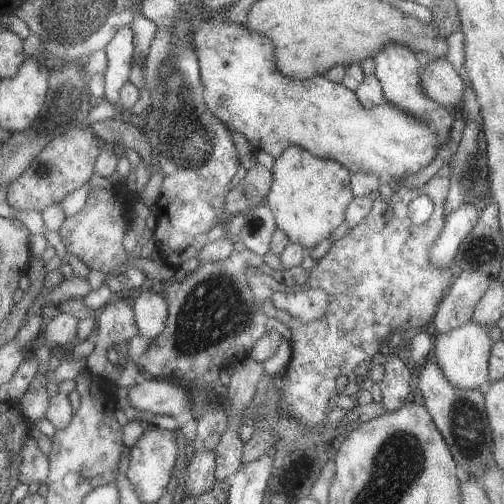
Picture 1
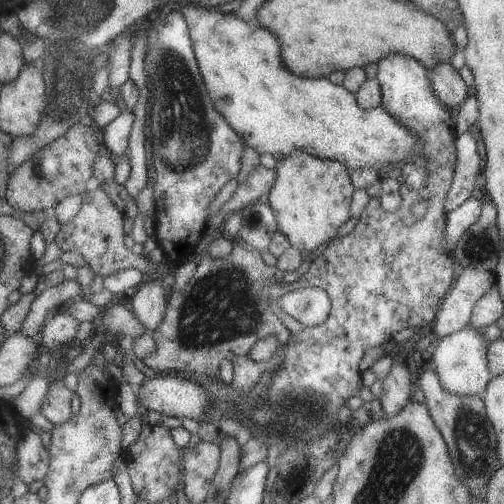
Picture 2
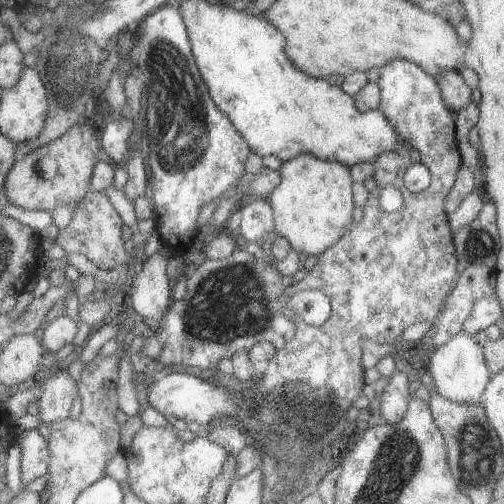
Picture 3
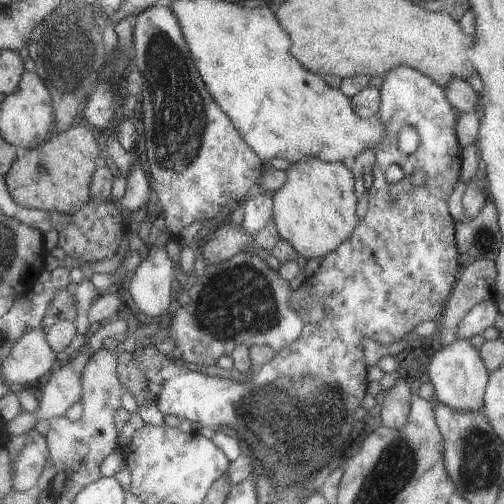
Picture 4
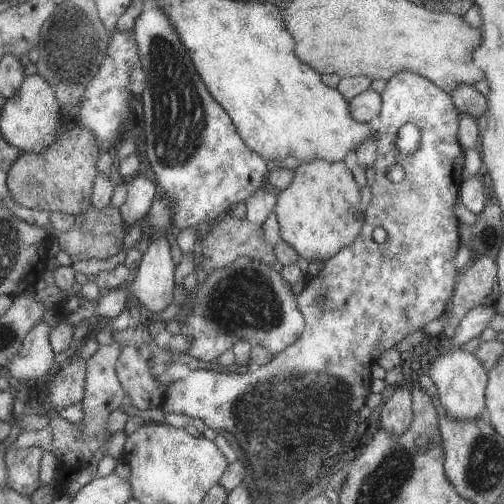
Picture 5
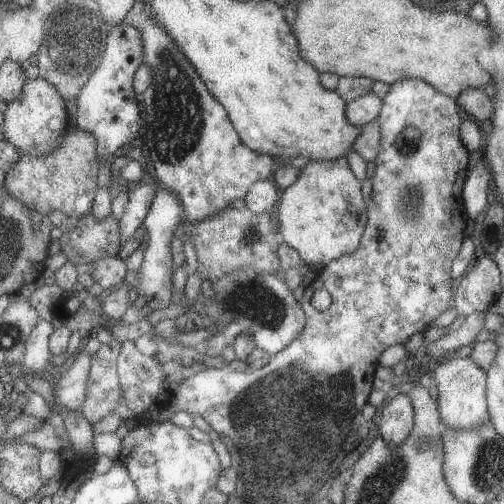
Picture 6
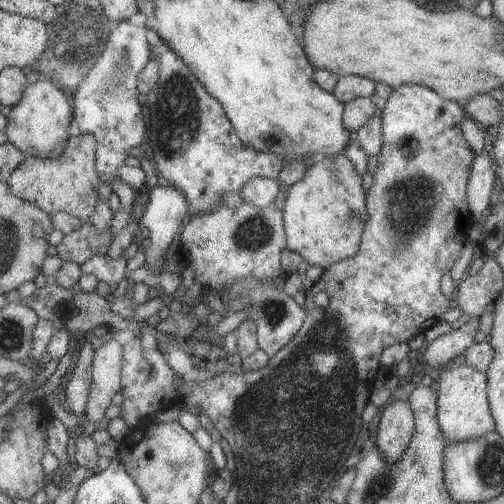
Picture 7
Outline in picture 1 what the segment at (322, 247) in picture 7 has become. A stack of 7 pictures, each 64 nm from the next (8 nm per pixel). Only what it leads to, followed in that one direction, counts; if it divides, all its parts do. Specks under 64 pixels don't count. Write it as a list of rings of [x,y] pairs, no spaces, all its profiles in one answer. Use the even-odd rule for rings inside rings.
[[[299,146],[285,148],[283,156],[275,158],[271,172],[273,182],[261,204],[273,212],[277,230],[283,230],[291,244],[301,244],[307,252],[313,250],[345,220],[345,210],[353,200],[351,172],[335,160],[315,158]]]

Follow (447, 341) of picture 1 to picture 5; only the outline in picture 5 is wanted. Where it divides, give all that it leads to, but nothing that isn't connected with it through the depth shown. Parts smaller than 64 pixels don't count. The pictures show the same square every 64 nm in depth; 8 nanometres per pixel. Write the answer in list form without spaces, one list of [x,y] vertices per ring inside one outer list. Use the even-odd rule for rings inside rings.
[[[443,346],[437,358],[429,362],[427,376],[431,378],[437,390],[437,400],[441,404],[441,410],[445,410],[451,418],[483,416],[483,406],[485,406],[483,396],[485,396],[489,372],[475,358],[475,352],[467,352],[463,346]]]

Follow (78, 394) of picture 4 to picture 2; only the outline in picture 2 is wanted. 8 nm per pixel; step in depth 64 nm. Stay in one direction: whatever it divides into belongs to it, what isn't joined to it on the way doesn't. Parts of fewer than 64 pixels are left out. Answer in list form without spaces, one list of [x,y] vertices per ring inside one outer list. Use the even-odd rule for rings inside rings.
[[[53,380],[53,386],[49,390],[49,398],[43,404],[43,416],[53,424],[61,426],[69,422],[75,414],[71,412],[71,400],[75,398],[77,392],[71,392],[61,380]]]

